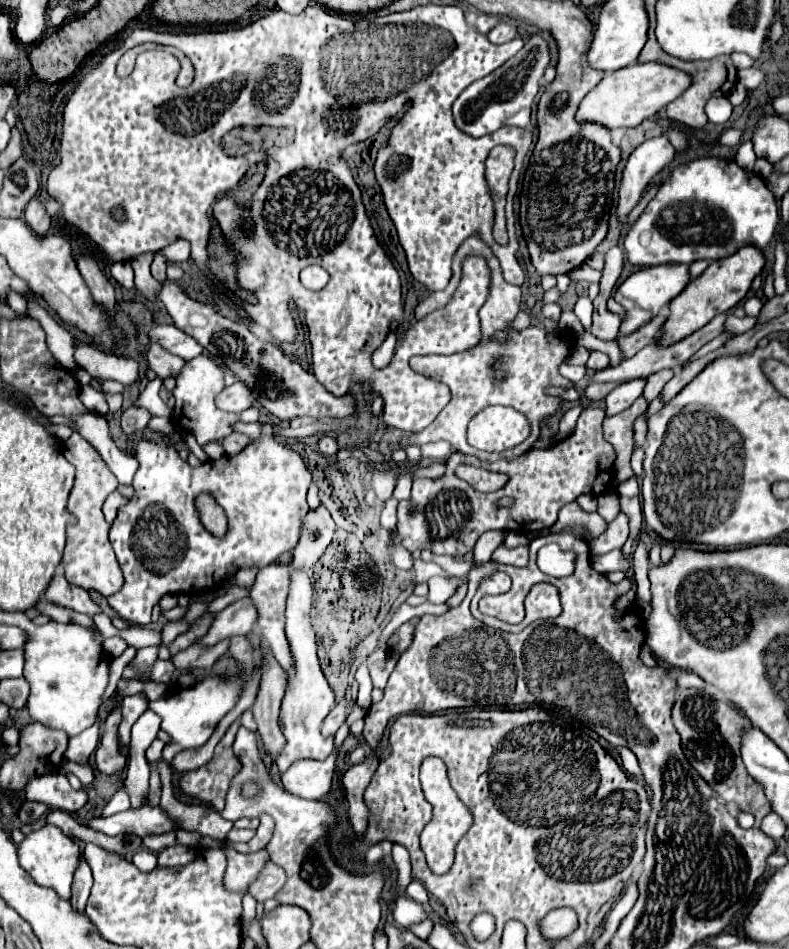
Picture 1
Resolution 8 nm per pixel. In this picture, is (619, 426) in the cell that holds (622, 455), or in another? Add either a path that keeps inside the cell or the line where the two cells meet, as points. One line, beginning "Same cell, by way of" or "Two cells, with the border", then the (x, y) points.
Same cell, by way of (620, 441)

